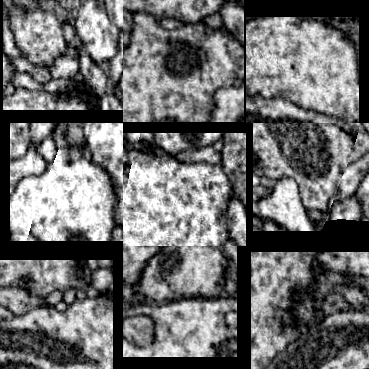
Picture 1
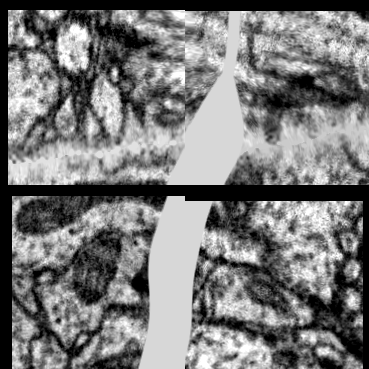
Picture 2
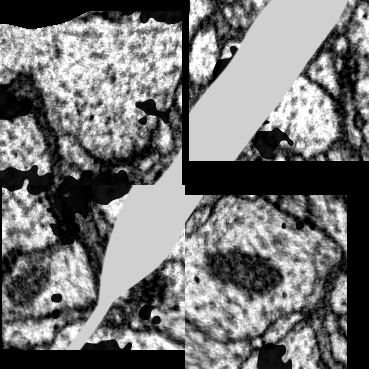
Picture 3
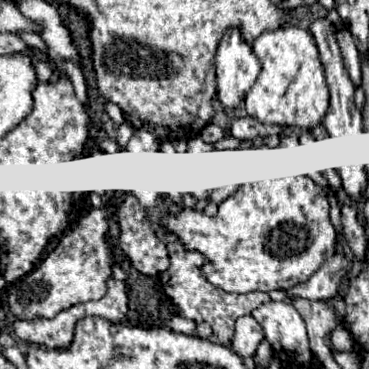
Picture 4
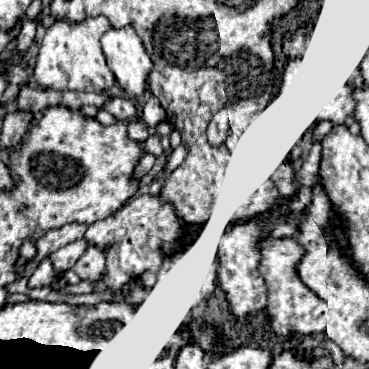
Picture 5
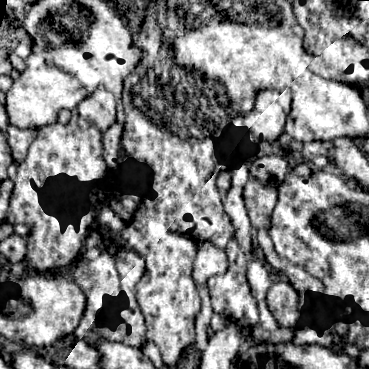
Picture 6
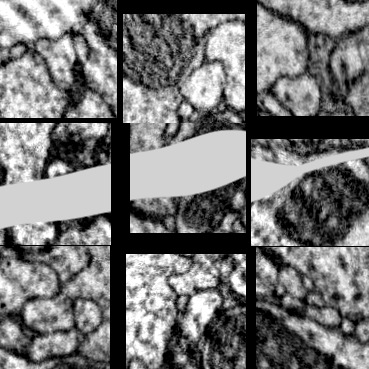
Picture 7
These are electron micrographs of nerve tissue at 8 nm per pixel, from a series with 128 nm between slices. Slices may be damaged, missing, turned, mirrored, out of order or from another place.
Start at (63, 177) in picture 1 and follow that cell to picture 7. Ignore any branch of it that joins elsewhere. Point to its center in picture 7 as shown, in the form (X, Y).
(268, 46)

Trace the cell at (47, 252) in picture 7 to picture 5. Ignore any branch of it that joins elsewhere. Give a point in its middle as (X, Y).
(293, 310)

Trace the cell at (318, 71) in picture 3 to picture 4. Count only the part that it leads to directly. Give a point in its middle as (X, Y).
(345, 124)

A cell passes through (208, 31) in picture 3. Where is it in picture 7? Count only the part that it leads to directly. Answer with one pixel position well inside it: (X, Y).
(203, 88)

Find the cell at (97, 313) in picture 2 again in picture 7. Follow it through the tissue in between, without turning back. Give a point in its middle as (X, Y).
(203, 276)

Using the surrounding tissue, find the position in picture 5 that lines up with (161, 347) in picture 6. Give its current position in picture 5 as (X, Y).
(240, 333)

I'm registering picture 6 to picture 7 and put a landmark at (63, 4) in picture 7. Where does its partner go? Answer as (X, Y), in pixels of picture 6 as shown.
(111, 70)

